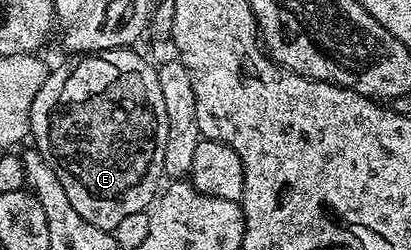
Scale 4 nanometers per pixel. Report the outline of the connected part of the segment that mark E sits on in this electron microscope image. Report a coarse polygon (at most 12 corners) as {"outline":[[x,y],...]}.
{"outline":[[134,48],[48,72],[30,140],[113,231],[164,180],[159,70]]}

